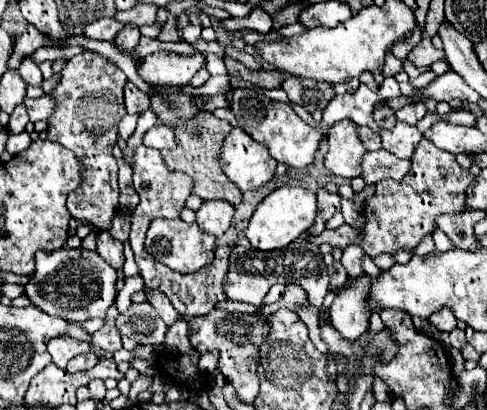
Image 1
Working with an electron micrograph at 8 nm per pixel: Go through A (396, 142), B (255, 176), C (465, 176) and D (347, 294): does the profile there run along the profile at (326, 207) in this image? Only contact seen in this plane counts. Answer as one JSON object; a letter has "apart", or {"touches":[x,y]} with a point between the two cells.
{"A":"apart","B":"apart","C":{"touches":[314,235]},"D":"apart"}

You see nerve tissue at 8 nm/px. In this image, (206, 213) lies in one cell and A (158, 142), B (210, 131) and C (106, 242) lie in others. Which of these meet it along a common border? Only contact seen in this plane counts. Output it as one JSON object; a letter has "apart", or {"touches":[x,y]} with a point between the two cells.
{"A":"apart","B":{"touches":[222,200]},"C":"apart"}

